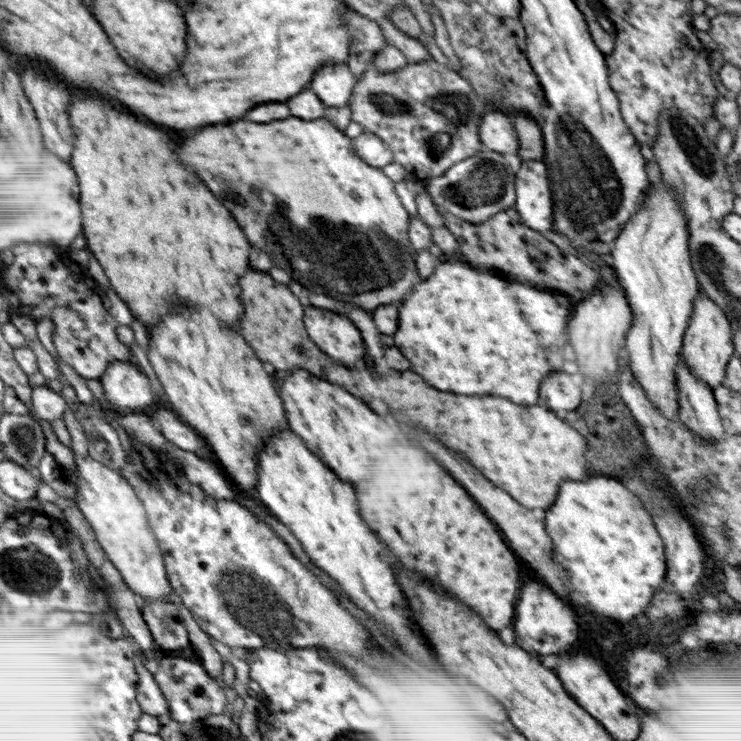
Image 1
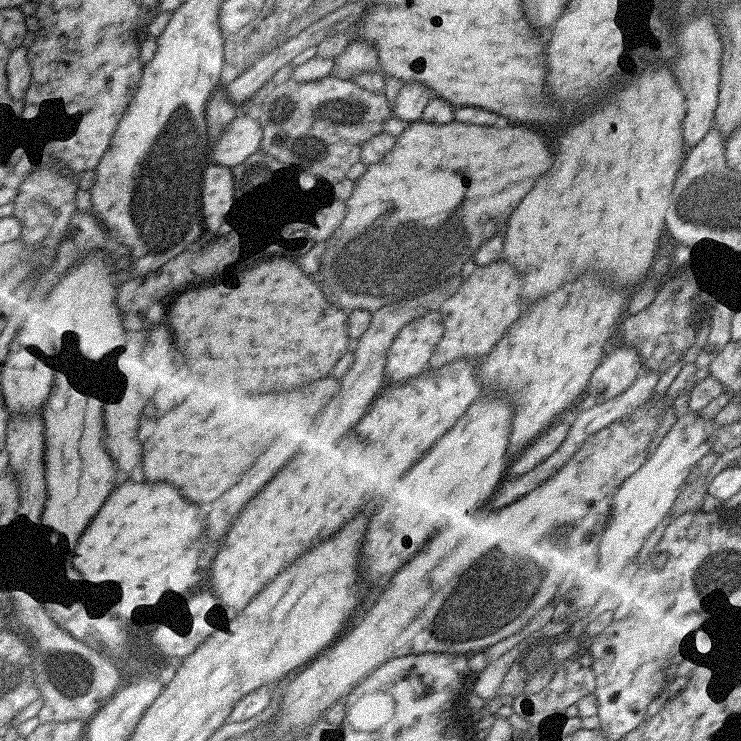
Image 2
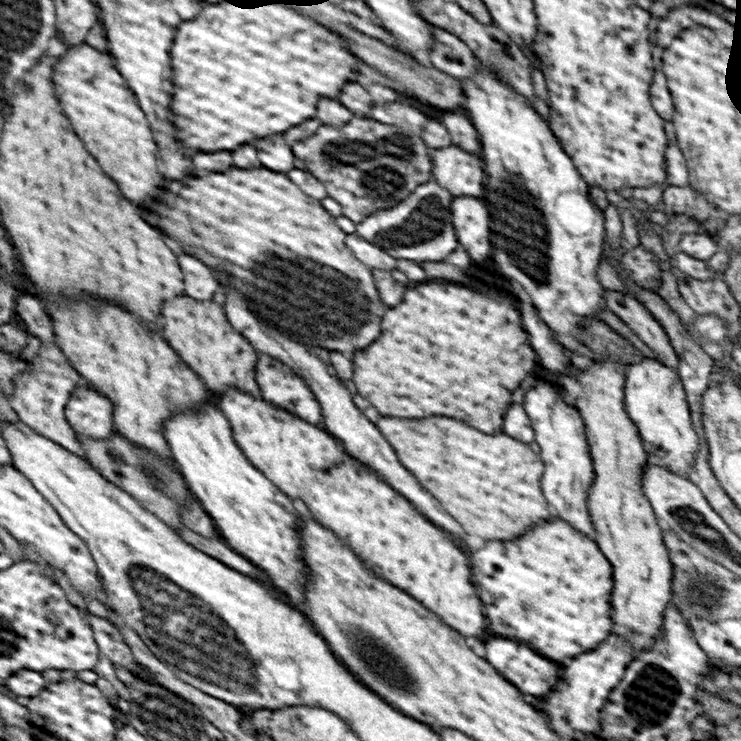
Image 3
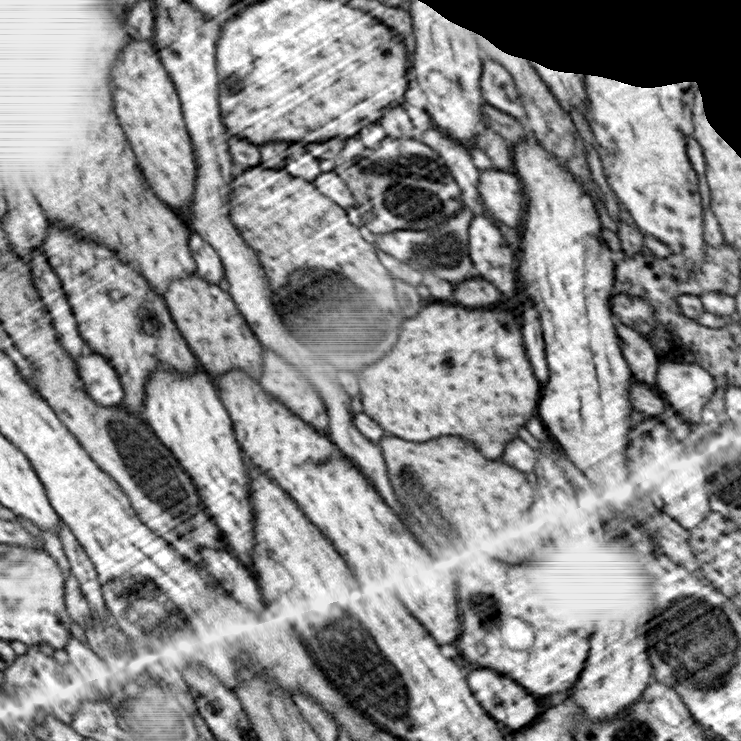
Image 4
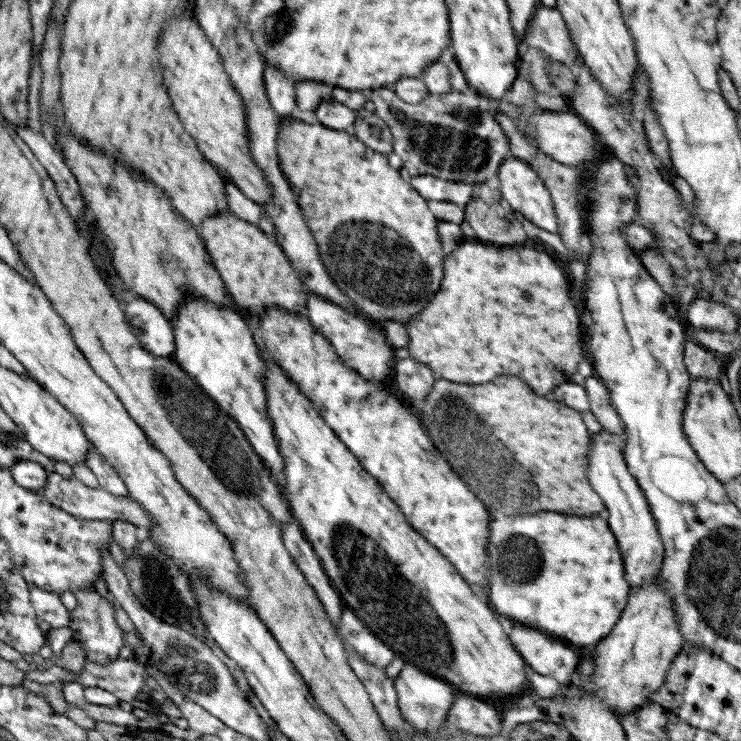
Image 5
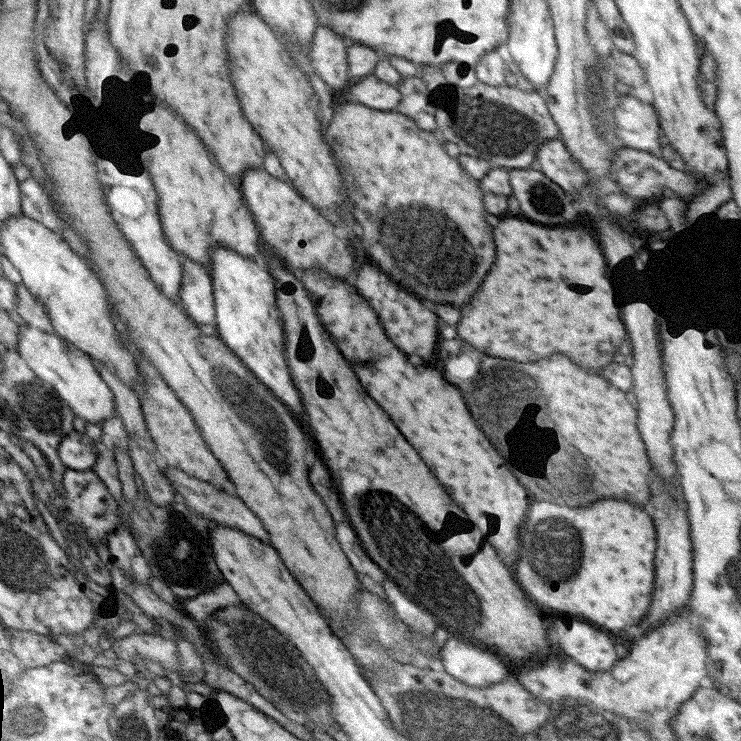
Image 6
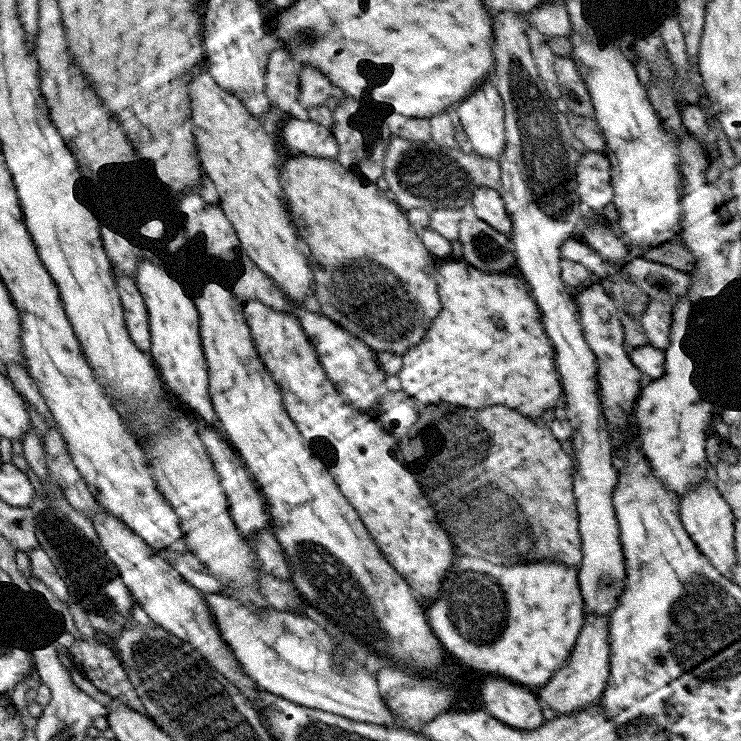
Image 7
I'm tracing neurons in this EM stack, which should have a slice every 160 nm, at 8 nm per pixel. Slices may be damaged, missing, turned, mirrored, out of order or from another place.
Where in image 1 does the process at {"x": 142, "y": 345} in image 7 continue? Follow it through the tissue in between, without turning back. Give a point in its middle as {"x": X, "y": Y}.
{"x": 125, "y": 388}

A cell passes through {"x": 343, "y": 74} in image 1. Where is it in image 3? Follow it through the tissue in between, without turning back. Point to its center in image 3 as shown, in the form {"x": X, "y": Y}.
{"x": 275, "y": 155}

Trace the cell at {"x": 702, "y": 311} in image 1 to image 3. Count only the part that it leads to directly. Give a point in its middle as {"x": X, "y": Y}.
{"x": 656, "y": 400}

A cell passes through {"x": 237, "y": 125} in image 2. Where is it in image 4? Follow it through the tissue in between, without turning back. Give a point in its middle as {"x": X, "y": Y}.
{"x": 502, "y": 192}

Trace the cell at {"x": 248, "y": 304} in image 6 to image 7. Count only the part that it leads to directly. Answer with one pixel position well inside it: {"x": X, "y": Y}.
{"x": 174, "y": 321}

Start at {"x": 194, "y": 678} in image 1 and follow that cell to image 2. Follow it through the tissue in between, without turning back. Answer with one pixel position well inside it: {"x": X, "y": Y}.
{"x": 571, "y": 681}

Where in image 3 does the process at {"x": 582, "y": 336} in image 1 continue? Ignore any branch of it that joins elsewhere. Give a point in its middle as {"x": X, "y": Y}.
{"x": 566, "y": 455}

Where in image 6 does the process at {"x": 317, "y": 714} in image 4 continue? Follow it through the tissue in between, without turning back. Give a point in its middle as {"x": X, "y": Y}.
{"x": 418, "y": 620}

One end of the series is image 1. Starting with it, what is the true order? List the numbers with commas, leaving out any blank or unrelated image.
1, 2, 3, 4, 5, 6, 7

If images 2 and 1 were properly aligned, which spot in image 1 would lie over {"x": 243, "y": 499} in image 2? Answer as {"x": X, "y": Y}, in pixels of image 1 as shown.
{"x": 490, "y": 503}

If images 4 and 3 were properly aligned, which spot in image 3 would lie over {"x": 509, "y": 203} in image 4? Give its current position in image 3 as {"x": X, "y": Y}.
{"x": 484, "y": 175}

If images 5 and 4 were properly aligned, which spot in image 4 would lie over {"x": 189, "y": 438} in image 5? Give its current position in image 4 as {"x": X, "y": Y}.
{"x": 140, "y": 483}

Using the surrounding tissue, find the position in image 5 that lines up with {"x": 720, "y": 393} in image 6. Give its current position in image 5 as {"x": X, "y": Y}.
{"x": 676, "y": 411}

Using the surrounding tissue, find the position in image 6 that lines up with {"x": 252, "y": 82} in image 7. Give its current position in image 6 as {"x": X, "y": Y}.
{"x": 305, "y": 39}

